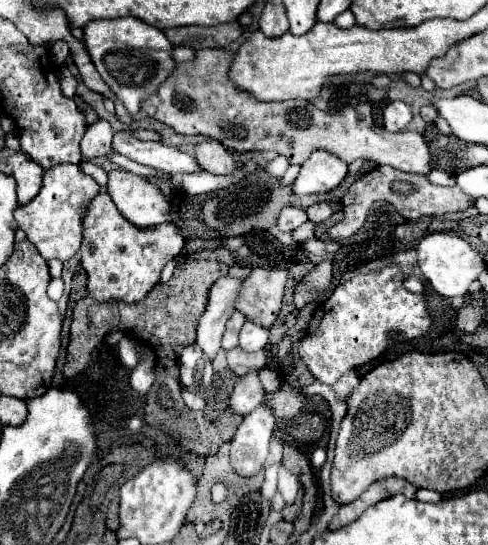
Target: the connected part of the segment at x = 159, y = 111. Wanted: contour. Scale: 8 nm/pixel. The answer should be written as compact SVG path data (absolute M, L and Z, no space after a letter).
M199 49L193 61L177 65L177 69L173 69L173 77L169 77L169 81L165 81L165 85L161 85L149 101L143 101L141 111L169 125L177 133L211 137L235 151L275 151L299 165L313 151L325 149L341 157L345 163L353 163L363 157L379 165L393 165L405 173L431 173L431 151L421 133L389 133L383 127L377 127L373 123L369 103L359 103L355 107L343 105L337 113L327 113L319 111L305 99L279 103L255 101L251 93L237 89L233 81L227 79L233 57L235 51L227 49Z

